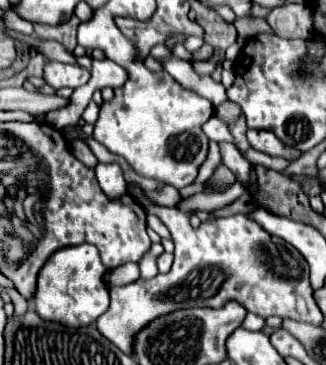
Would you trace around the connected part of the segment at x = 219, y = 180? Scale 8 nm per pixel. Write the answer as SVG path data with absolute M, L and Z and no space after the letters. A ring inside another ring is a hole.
M219 164L219 168L213 172L213 176L209 178L207 186L205 186L205 194L211 194L211 192L225 192L229 190L233 184L237 182L237 176L225 166L225 164Z

